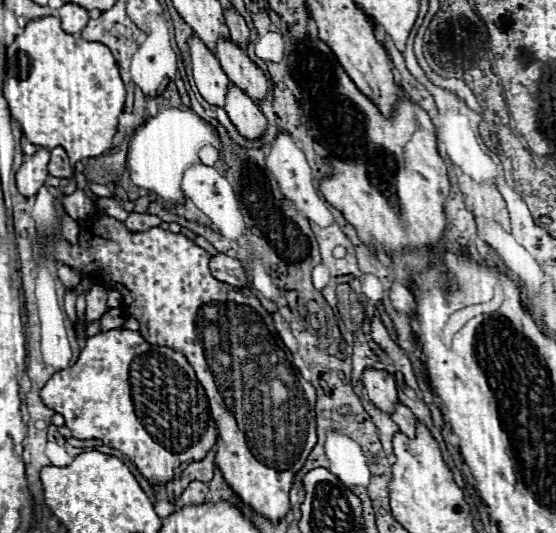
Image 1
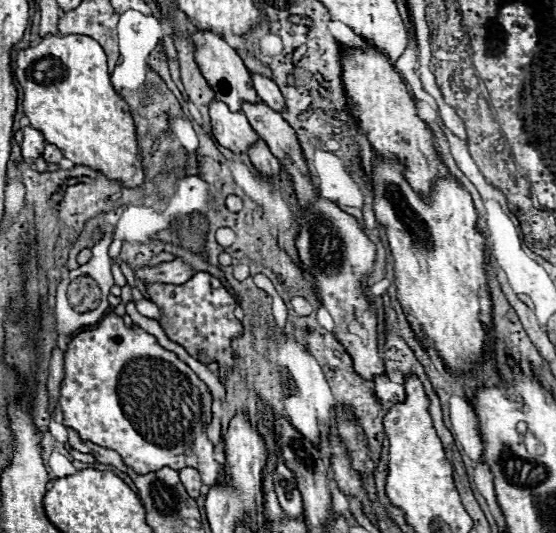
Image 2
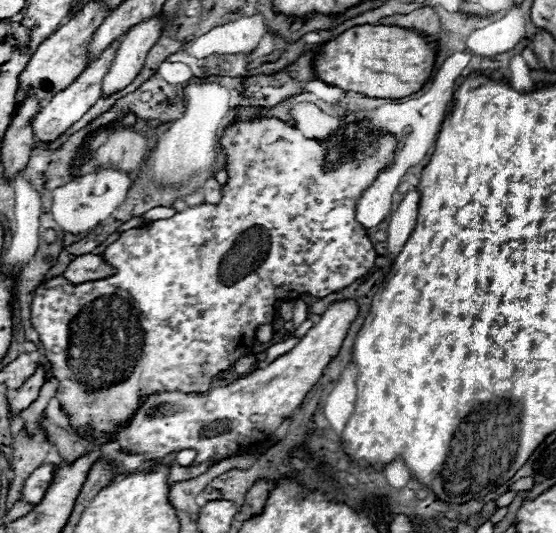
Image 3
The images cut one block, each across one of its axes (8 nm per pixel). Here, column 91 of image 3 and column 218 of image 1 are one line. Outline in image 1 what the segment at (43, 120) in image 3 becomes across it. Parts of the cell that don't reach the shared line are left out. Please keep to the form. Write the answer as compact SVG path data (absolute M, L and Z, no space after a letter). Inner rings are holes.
M192 36L190 40L190 54L192 54L192 68L198 92L208 104L224 108L230 80L222 72L216 56L196 36Z

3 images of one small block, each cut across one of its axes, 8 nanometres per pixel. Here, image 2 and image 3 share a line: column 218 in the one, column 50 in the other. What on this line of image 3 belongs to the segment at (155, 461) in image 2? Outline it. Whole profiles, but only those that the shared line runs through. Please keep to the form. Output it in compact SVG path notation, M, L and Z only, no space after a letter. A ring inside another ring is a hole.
M42 464L38 470L34 470L22 490L22 496L28 504L32 504L32 508L36 504L40 504L40 500L44 498L44 492L48 490L50 482L52 482L52 474L54 474L54 464Z

